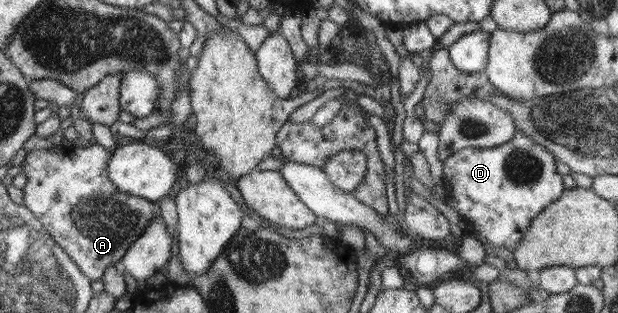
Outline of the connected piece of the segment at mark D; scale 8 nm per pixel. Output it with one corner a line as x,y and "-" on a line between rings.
522,131
500,147
467,147
443,162
447,193
452,195
454,210
462,222
476,230
496,248
516,250
530,222
566,189
556,171
556,158
543,144
536,143

